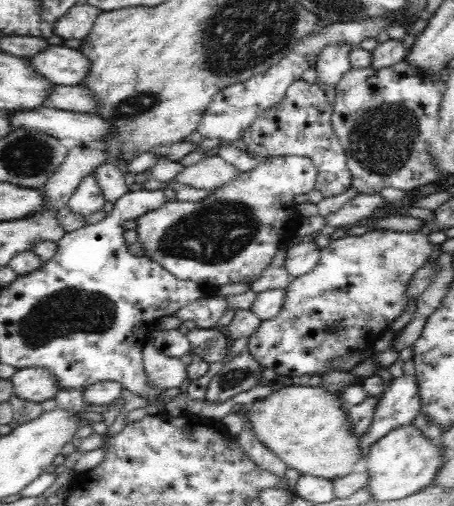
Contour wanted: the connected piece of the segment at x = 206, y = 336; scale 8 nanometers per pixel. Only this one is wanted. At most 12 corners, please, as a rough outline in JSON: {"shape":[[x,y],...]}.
{"shape":[[217,327],[187,338],[195,358],[222,361],[232,342]]}

